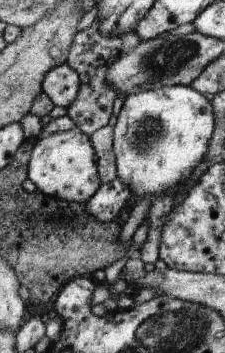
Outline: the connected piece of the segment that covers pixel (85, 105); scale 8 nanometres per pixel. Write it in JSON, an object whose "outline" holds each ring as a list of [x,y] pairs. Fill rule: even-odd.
{"outline":[[[93,23],[85,31],[75,35],[67,61],[70,63],[70,67],[74,67],[79,73],[81,85],[80,93],[78,93],[76,101],[67,109],[67,113],[76,121],[76,125],[80,127],[79,130],[82,133],[91,136],[99,129],[108,126],[108,121],[114,111],[114,99],[118,95],[115,88],[108,87],[106,73],[118,57],[129,54],[140,41],[141,37],[136,33],[122,35],[118,39],[108,39],[108,37],[104,39]]]}

